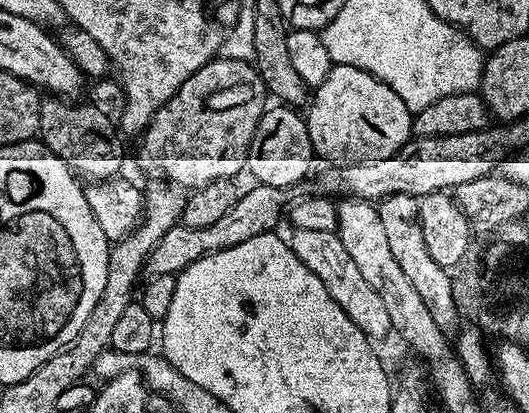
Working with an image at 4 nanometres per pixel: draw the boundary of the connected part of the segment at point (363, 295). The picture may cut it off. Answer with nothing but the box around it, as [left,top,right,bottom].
[287,229,393,341]

